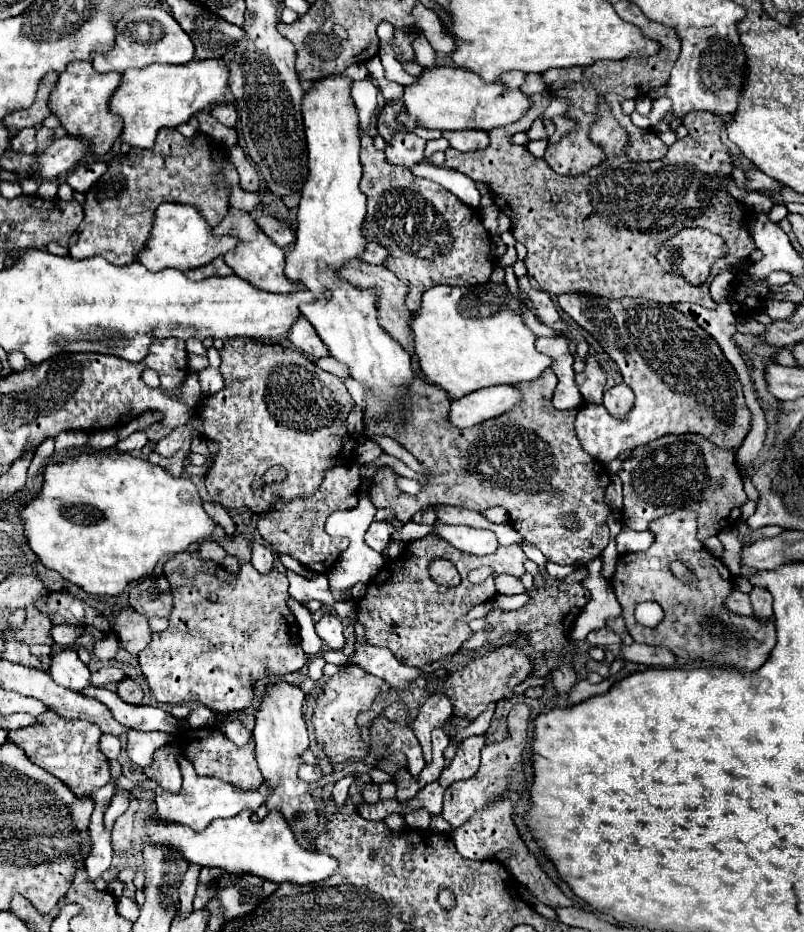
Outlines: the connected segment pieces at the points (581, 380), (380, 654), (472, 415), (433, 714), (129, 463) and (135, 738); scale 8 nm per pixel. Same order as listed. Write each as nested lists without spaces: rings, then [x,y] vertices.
[[[587,357],[585,371],[581,375],[575,375],[575,381],[579,385],[579,391],[585,399],[585,403],[601,403],[603,391],[605,391],[605,373],[597,365],[593,357]]]
[[[357,641],[355,649],[357,649],[357,653],[353,655],[353,663],[359,665],[361,669],[369,671],[371,675],[385,679],[391,685],[391,689],[395,689],[399,695],[405,693],[407,685],[421,675],[419,669],[401,665],[389,649],[371,647],[365,641]]]
[[[495,385],[473,391],[461,399],[451,401],[449,419],[457,427],[473,427],[487,419],[499,417],[511,411],[521,399],[519,387],[513,385]]]
[[[445,693],[433,695],[421,709],[419,715],[411,721],[411,729],[423,747],[425,761],[431,761],[431,731],[435,727],[443,727],[443,723],[453,715],[451,701]]]
[[[111,453],[111,455],[79,455],[75,459],[67,459],[65,463],[49,463],[45,469],[45,483],[41,493],[21,511],[21,517],[25,521],[25,537],[29,541],[29,547],[35,551],[35,555],[39,557],[39,561],[47,567],[47,569],[55,569],[59,571],[67,581],[83,587],[87,593],[93,595],[119,595],[131,581],[139,581],[145,575],[151,575],[157,561],[175,553],[185,551],[191,543],[199,543],[205,541],[213,535],[217,523],[207,515],[207,511],[203,509],[203,501],[201,495],[195,487],[195,483],[189,477],[173,477],[171,473],[167,473],[163,467],[149,463],[147,459],[139,459],[139,457],[131,457],[129,453]]]
[[[131,731],[127,737],[129,737],[129,745],[127,745],[129,759],[141,769],[153,763],[153,753],[157,751],[157,747],[165,745],[165,741],[171,741],[171,735],[163,731],[151,731],[151,733]]]

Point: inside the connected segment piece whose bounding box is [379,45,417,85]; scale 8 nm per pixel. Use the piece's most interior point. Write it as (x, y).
(393, 71)

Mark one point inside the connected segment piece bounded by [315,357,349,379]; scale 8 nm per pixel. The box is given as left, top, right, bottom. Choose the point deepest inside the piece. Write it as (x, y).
(328, 364)

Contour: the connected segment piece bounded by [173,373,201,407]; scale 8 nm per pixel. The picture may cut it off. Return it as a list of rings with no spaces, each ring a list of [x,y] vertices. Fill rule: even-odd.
[[[189,373],[185,379],[185,385],[181,391],[173,393],[177,399],[185,401],[187,405],[195,405],[195,401],[201,397],[201,385],[199,385],[199,375],[197,373]]]

